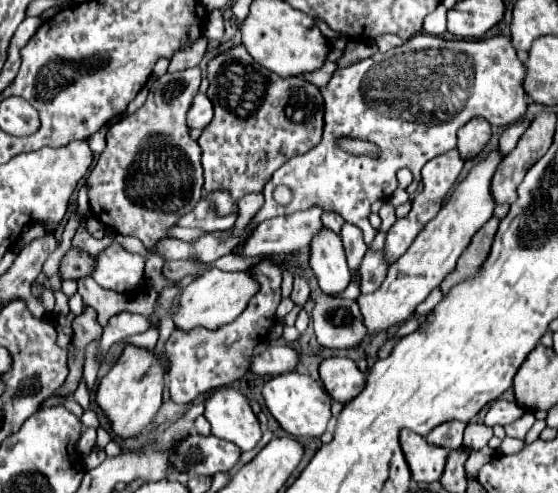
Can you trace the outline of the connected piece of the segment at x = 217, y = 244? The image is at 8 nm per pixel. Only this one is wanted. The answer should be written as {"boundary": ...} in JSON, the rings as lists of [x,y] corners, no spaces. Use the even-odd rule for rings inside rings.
{"boundary":[[[422,33],[422,35],[414,35],[410,41],[406,41],[404,45],[400,45],[396,49],[390,49],[386,53],[378,51],[376,55],[372,55],[364,61],[358,61],[356,65],[350,65],[346,69],[336,69],[330,83],[320,89],[320,93],[324,97],[324,135],[322,135],[322,141],[314,149],[310,149],[308,153],[292,157],[274,173],[274,177],[264,187],[266,203],[250,219],[244,233],[242,235],[230,235],[224,239],[218,239],[218,237],[208,233],[194,243],[186,243],[180,239],[162,239],[156,245],[154,253],[166,261],[170,261],[170,259],[198,259],[198,261],[210,263],[222,255],[232,253],[230,249],[234,249],[238,243],[242,243],[258,223],[262,223],[266,219],[280,217],[280,215],[290,215],[290,213],[296,213],[302,209],[310,209],[314,205],[322,207],[324,211],[334,209],[338,215],[344,217],[344,221],[358,225],[364,231],[364,243],[370,247],[370,243],[374,241],[374,237],[378,233],[368,221],[370,207],[376,201],[388,201],[392,197],[392,193],[398,189],[398,179],[396,179],[398,169],[408,167],[412,171],[414,181],[406,187],[406,191],[416,193],[418,183],[422,179],[420,169],[424,167],[424,163],[450,151],[450,149],[454,149],[456,147],[456,131],[460,127],[464,127],[470,119],[482,117],[492,127],[502,127],[502,129],[524,119],[528,105],[530,105],[528,95],[524,91],[524,77],[526,77],[526,67],[520,63],[520,59],[512,47],[510,37],[504,37],[504,35],[496,35],[490,39],[482,39],[482,41],[464,41],[464,39],[448,41],[442,37]],[[344,137],[374,143],[378,149],[378,155],[376,157],[352,155],[352,153],[342,151],[338,147],[338,139],[344,139]],[[278,185],[290,187],[292,201],[288,205],[280,205],[274,199],[274,189]]]}

